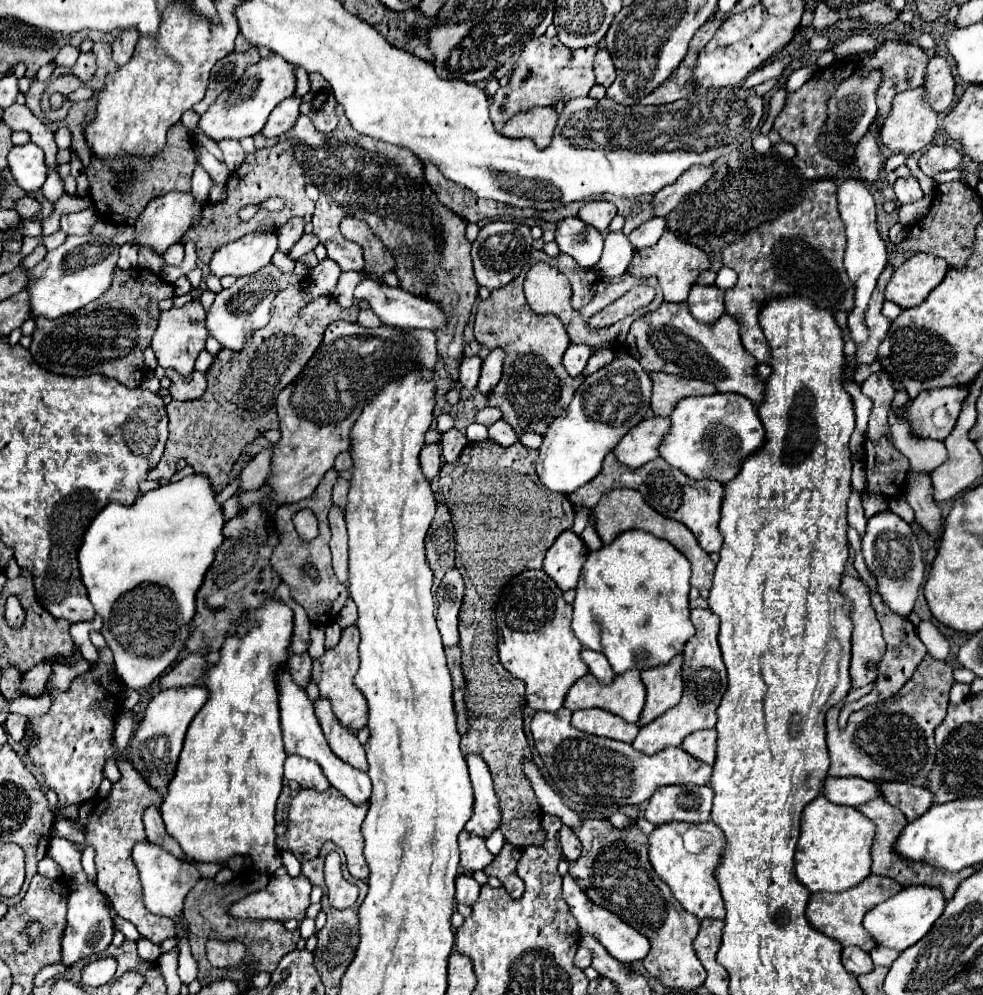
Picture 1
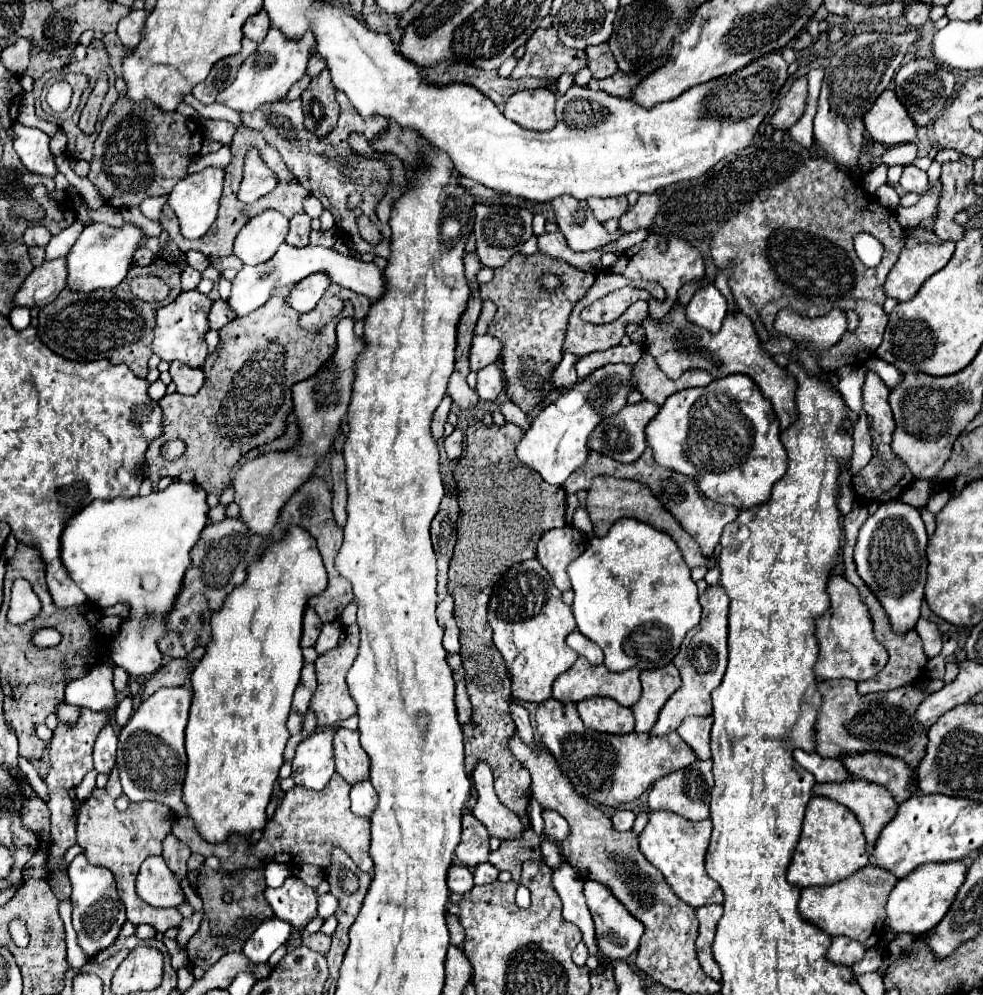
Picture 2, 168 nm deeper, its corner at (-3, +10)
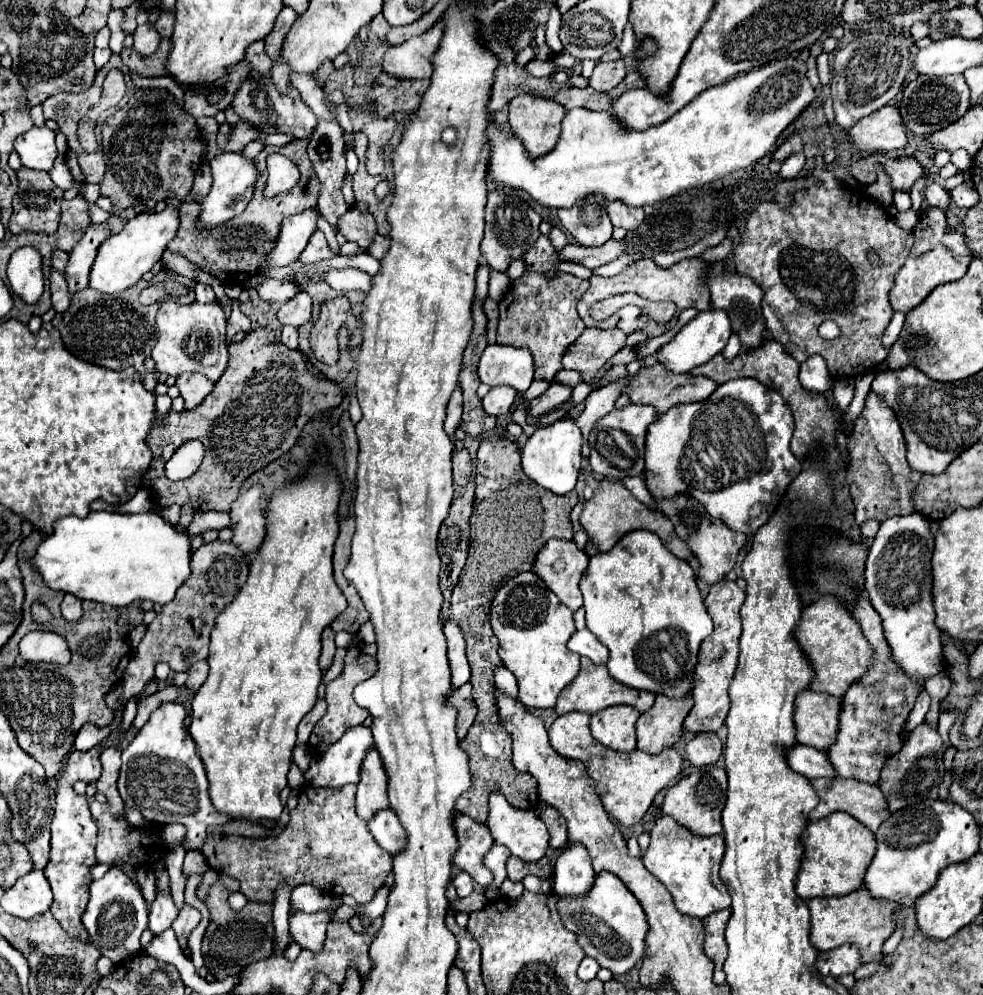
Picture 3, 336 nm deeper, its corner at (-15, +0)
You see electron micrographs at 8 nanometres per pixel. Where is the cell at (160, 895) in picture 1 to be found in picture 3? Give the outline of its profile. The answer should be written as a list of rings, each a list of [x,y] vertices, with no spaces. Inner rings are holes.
[[[165,868],[155,870],[155,878],[157,878],[157,898],[151,904],[151,912],[149,912],[149,930],[153,934],[161,934],[163,930],[171,928],[173,920],[177,918],[179,910],[173,902],[171,896],[171,888],[169,888],[169,874]]]

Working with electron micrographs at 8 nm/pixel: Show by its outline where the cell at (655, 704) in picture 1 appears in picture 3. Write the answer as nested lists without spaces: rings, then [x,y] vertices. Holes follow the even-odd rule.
[[[657,694],[651,710],[637,720],[637,748],[659,754],[663,748],[673,746],[681,736],[681,722],[693,706],[693,696],[667,698]]]

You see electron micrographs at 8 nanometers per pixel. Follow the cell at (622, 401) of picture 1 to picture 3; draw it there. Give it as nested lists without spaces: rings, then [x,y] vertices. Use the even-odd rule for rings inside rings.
[[[563,418],[547,428],[535,430],[527,444],[521,448],[523,472],[539,486],[551,490],[553,494],[569,494],[579,478],[581,470],[581,448],[583,448],[583,434],[573,418]]]

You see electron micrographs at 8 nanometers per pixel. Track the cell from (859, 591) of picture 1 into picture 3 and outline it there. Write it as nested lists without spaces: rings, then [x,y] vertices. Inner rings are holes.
[[[821,596],[817,602],[809,604],[801,614],[801,622],[795,630],[795,638],[799,638],[801,648],[807,652],[815,668],[811,690],[843,696],[849,686],[863,678],[869,666],[875,662],[873,646],[865,640],[863,630],[859,628],[859,622],[851,616],[847,604],[843,604],[843,600],[837,600],[835,596]]]

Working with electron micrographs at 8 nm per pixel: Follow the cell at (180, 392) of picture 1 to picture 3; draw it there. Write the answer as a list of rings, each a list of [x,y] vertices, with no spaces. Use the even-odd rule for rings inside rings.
[[[181,374],[177,378],[175,386],[179,388],[181,396],[185,398],[187,410],[197,408],[207,398],[207,394],[213,390],[213,382],[209,382],[205,376],[199,376],[199,374]]]

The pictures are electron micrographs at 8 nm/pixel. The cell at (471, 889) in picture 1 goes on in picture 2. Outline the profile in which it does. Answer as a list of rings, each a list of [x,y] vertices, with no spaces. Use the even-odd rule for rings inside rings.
[[[451,866],[447,872],[447,886],[451,892],[465,894],[473,888],[473,874],[467,866]]]

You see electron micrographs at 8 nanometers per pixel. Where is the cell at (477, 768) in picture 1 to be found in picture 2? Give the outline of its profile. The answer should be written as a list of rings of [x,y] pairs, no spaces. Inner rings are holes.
[[[479,762],[475,766],[473,782],[479,794],[473,816],[489,830],[489,836],[495,836],[499,840],[519,838],[527,826],[523,826],[519,816],[497,800],[497,794],[493,790],[493,774],[485,762]]]

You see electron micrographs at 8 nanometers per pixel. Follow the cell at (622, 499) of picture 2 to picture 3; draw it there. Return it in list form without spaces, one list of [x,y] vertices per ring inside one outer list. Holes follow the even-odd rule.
[[[603,478],[601,484],[595,488],[593,498],[585,502],[585,510],[581,512],[581,524],[587,530],[589,540],[593,540],[601,552],[609,550],[619,538],[623,538],[623,534],[627,534],[631,530],[649,530],[649,532],[655,532],[677,558],[681,558],[681,560],[693,558],[687,544],[683,544],[683,540],[679,540],[679,536],[675,534],[671,520],[659,510],[649,510],[633,494],[629,494],[629,490],[621,482],[617,482],[613,478]]]

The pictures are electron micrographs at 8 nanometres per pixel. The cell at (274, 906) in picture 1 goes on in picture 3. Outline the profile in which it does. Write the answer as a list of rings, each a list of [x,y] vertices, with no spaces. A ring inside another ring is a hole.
[[[293,912],[289,916],[289,930],[291,930],[291,938],[305,950],[311,952],[321,952],[323,942],[325,942],[325,930],[327,924],[331,920],[329,912],[313,912],[313,914],[305,914],[305,912]]]

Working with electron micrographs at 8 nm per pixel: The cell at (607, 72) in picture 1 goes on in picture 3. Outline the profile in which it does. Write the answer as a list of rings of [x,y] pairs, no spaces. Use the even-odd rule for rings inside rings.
[[[617,60],[617,62],[599,62],[593,70],[593,76],[589,78],[591,88],[599,92],[609,92],[613,90],[627,74],[627,62]]]

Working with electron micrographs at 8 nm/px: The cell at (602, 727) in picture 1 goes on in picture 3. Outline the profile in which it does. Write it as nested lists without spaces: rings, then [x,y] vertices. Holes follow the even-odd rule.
[[[609,706],[591,716],[591,732],[597,742],[617,752],[633,752],[637,748],[635,722],[641,714],[631,706]]]

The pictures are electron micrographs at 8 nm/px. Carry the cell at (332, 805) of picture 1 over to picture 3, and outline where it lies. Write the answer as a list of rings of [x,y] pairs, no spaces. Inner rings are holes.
[[[355,784],[335,790],[311,790],[311,786],[303,786],[299,804],[291,810],[291,820],[279,836],[261,840],[207,834],[197,850],[213,870],[235,878],[247,900],[273,902],[277,884],[287,882],[291,886],[311,884],[331,896],[349,894],[361,904],[369,902],[375,890],[385,884],[393,858],[375,842],[367,830],[367,822],[357,816],[355,790]]]

